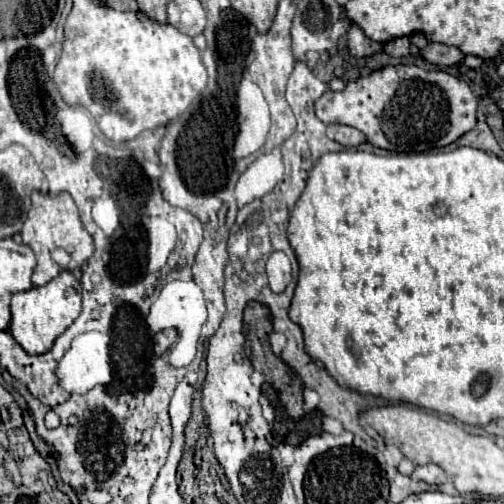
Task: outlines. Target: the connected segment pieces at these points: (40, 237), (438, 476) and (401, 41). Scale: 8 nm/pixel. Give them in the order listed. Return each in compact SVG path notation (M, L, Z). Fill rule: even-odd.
M33 192L33 204L31 210L27 214L27 220L23 224L21 236L23 236L23 244L27 244L35 256L37 256L37 266L33 272L33 286L45 286L47 282L51 282L55 276L59 276L61 272L69 270L79 270L83 268L85 262L89 262L89 258L95 252L95 242L91 238L91 234L83 228L79 214L77 214L77 206L73 202L73 198L69 194L59 194L59 196L43 196L39 192ZM57 248L63 248L69 254L69 264L67 268L61 268L55 260L53 260L53 252Z
M429 464L429 466L417 466L415 472L411 474L411 478L413 478L413 480L423 480L423 482L427 482L427 484L435 484L435 486L445 484L445 482L449 480L447 474L445 474L439 466L435 466L435 464Z
M397 38L397 40L385 44L385 52L389 56L407 56L409 54L409 46L411 46L409 38Z

